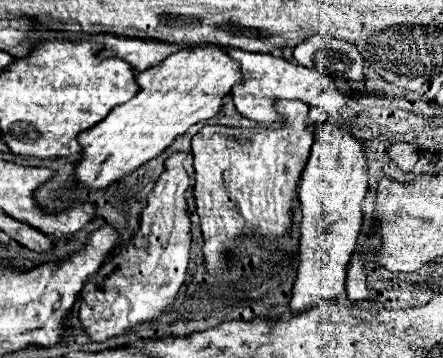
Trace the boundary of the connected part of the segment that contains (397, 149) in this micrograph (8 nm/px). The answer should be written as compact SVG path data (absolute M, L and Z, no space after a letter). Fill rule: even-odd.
M394 144L388 154L404 170L410 170L414 166L414 162L418 160L416 146L412 146L412 144Z

